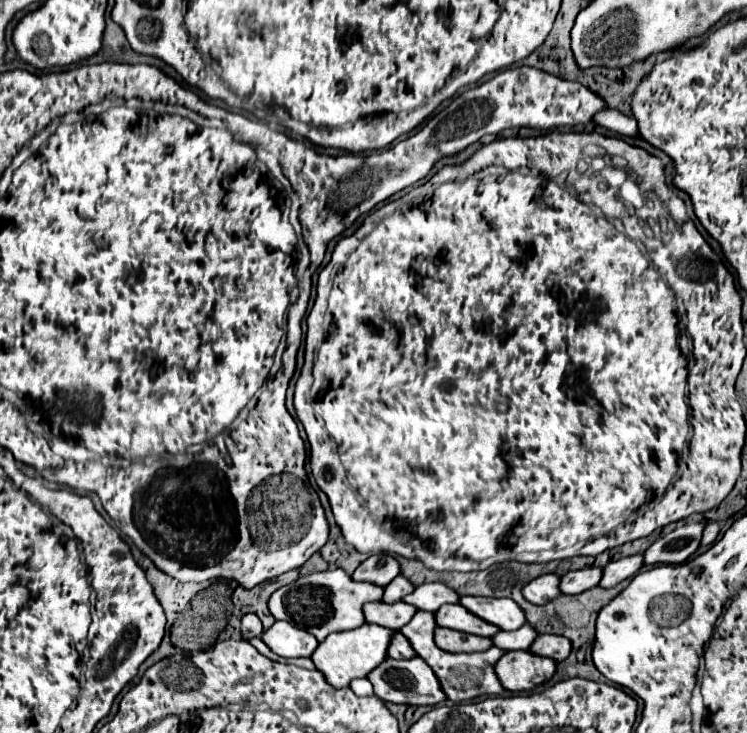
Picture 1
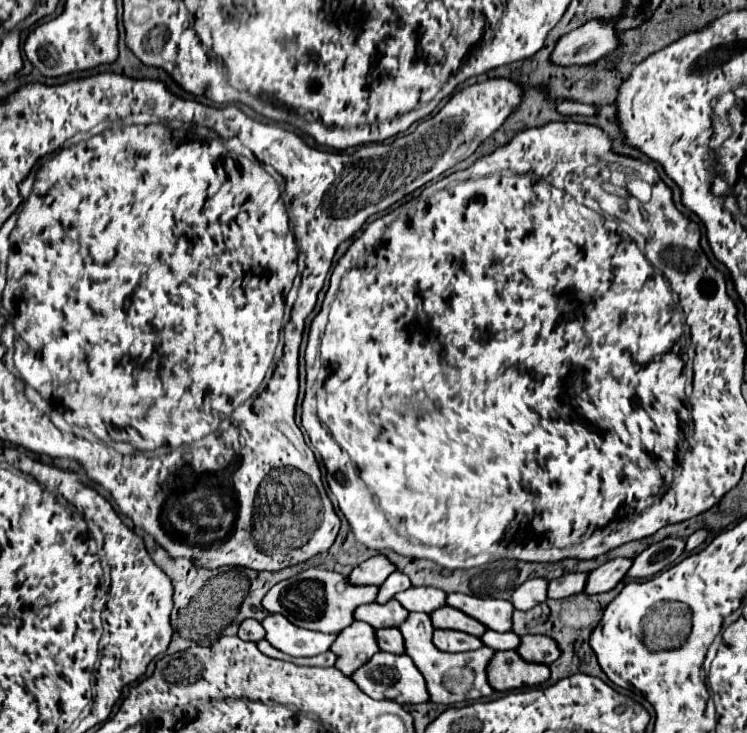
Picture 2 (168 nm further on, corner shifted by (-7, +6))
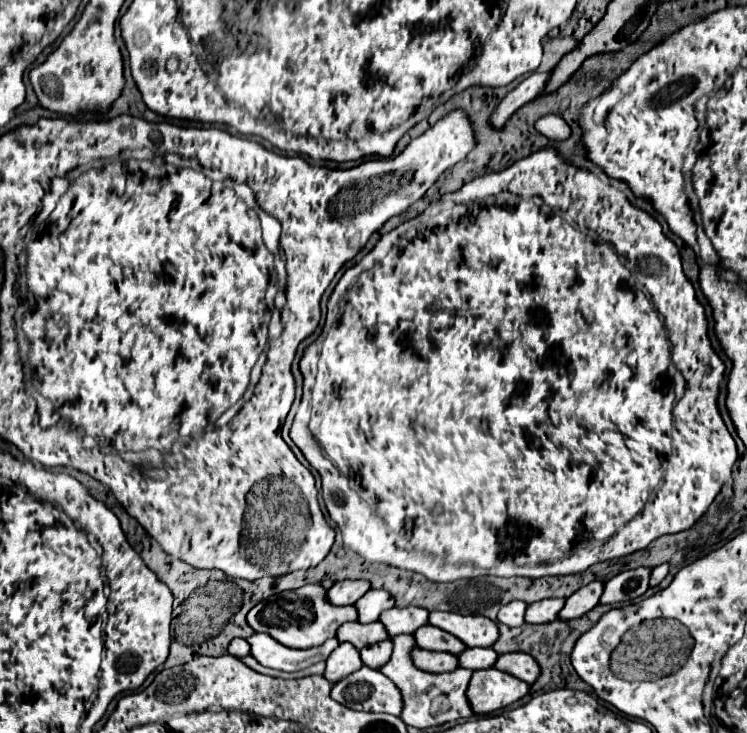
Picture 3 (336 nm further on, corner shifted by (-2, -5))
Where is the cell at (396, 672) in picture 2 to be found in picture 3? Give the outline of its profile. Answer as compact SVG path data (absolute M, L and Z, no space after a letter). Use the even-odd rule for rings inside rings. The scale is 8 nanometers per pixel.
M367 666L347 676L347 680L333 684L331 698L353 710L385 712L393 716L399 716L403 708L399 688L395 688L387 676Z

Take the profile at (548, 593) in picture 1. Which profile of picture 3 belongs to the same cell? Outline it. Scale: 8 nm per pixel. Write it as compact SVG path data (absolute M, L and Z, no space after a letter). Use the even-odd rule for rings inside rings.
M515 600L515 602L509 602L505 604L499 614L497 614L497 620L505 626L521 626L525 620L523 620L523 614L527 610L527 604L523 604L521 600Z

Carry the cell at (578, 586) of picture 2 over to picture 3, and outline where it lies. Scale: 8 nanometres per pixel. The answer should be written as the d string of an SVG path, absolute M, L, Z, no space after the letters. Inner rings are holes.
M551 598L551 600L541 600L535 604L529 604L527 612L525 612L525 622L527 624L553 622L559 614L559 608L563 608L563 604L565 604L563 598Z

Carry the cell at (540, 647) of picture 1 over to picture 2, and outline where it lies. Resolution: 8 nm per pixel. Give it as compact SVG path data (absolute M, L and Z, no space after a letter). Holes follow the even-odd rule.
M524 635L520 647L516 649L526 661L550 665L560 657L560 647L546 635Z

